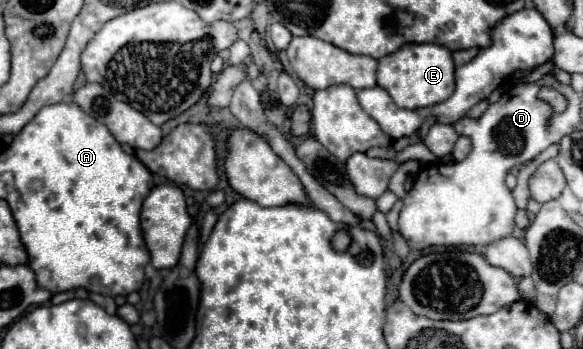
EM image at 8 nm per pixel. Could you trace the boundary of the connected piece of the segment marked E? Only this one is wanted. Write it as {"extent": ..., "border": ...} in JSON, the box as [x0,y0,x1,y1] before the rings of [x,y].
{"extent":[378,44,456,108],"border":[[[406,44],[398,52],[378,60],[378,86],[384,88],[400,108],[440,104],[450,98],[456,88],[452,52],[440,44]]]}

